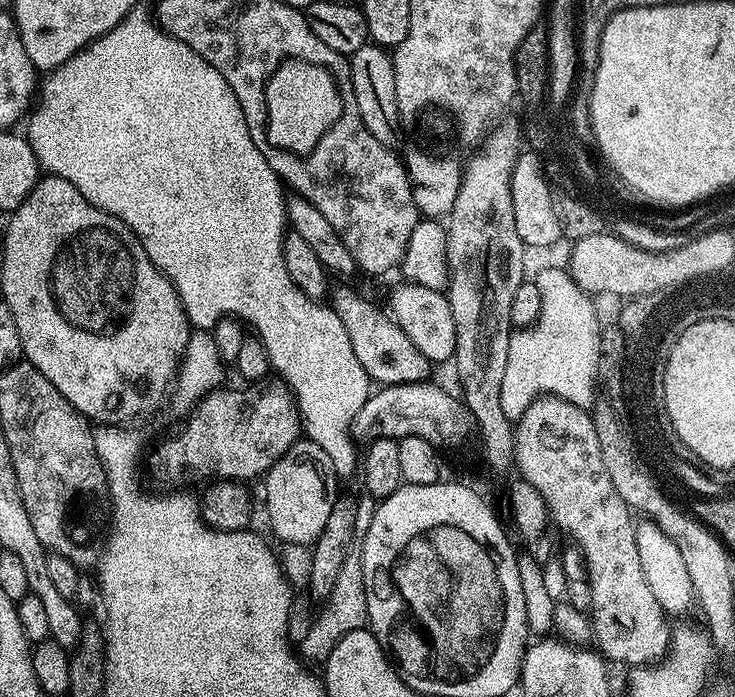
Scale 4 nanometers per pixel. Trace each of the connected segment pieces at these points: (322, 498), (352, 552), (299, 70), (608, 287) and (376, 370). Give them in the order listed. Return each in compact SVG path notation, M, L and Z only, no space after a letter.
M307 438L296 441L296 445L275 464L263 477L264 504L268 507L268 524L280 540L288 544L316 543L318 534L326 530L330 510L338 498L338 477L330 458Z
M361 493L360 496L355 499L357 515L354 521L353 541L350 542L350 549L346 554L345 561L342 562L341 571L337 575L330 594L321 605L322 610L317 611L308 635L298 644L301 657L311 663L324 663L328 660L334 646L338 644L341 638L356 629L365 627L367 623L368 607L366 606L365 596L364 544L378 502L368 493Z
M292 57L269 73L264 101L268 122L264 144L268 144L268 148L276 148L276 152L284 152L284 156L292 156L292 160L312 160L314 146L343 112L336 81L328 69L309 60Z
M603 230L577 239L572 246L572 257L566 263L567 271L572 273L574 283L589 294L605 292L608 296L624 296L623 298L645 296L663 292L665 288L677 284L689 283L694 272L690 243L680 249L651 252L639 249L611 231Z
M334 288L330 292L330 307L338 318L342 318L350 346L354 346L354 355L358 362L362 362L362 370L366 370L369 381L383 386L418 384L429 379L430 361L421 354L418 346L414 346L414 342L410 342L410 338L406 338L404 331L381 305L380 309L378 305L371 304L362 293L352 288Z

